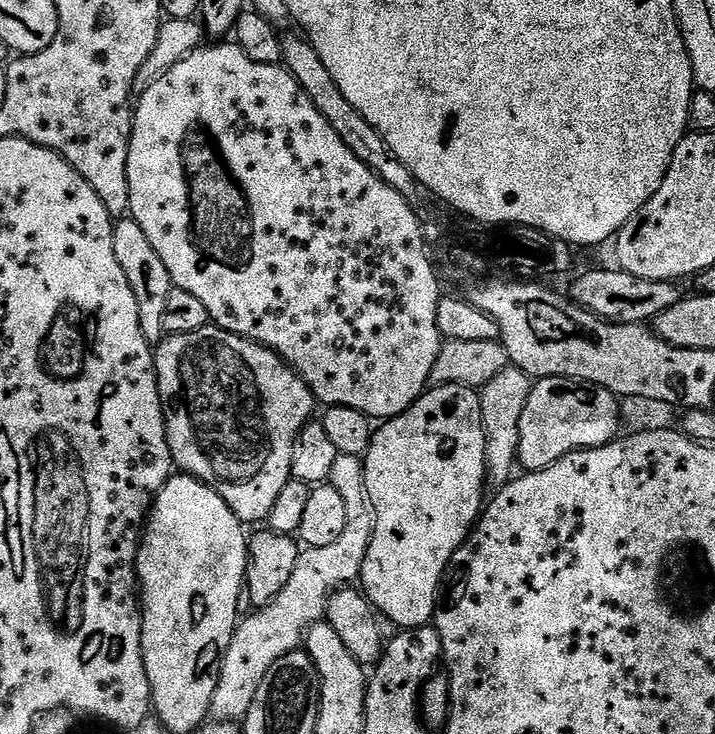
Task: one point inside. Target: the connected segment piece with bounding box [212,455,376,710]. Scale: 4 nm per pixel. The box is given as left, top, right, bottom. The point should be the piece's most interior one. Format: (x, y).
(278, 629)

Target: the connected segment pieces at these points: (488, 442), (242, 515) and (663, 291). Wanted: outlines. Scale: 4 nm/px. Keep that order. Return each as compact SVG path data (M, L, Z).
M509 366L502 370L502 374L498 374L498 378L490 378L490 382L486 382L486 386L479 389L484 427L484 482L489 493L500 492L517 475L518 422L522 422L522 410L526 410L526 398L530 398L533 383L533 377L527 376L521 368Z
M209 326L202 330L194 330L194 334L174 334L165 335L154 352L156 358L156 381L160 391L160 401L164 411L164 425L166 426L166 438L172 451L173 465L183 475L193 476L206 486L210 486L230 506L230 510L245 525L251 526L259 522L267 521L270 510L274 510L274 502L278 494L282 494L282 486L292 479L290 462L294 458L294 446L298 434L313 419L312 411L318 408L318 401L313 396L310 386L298 375L292 365L287 364L279 354L268 348L265 344L255 344L253 340L247 340L244 336L236 336L232 332L227 332L224 328Z
M615 267L596 268L585 276L580 276L572 284L571 299L575 300L587 312L593 312L598 318L611 324L642 324L655 321L662 310L674 306L682 298L681 285L670 280L651 280L634 278L628 272Z

